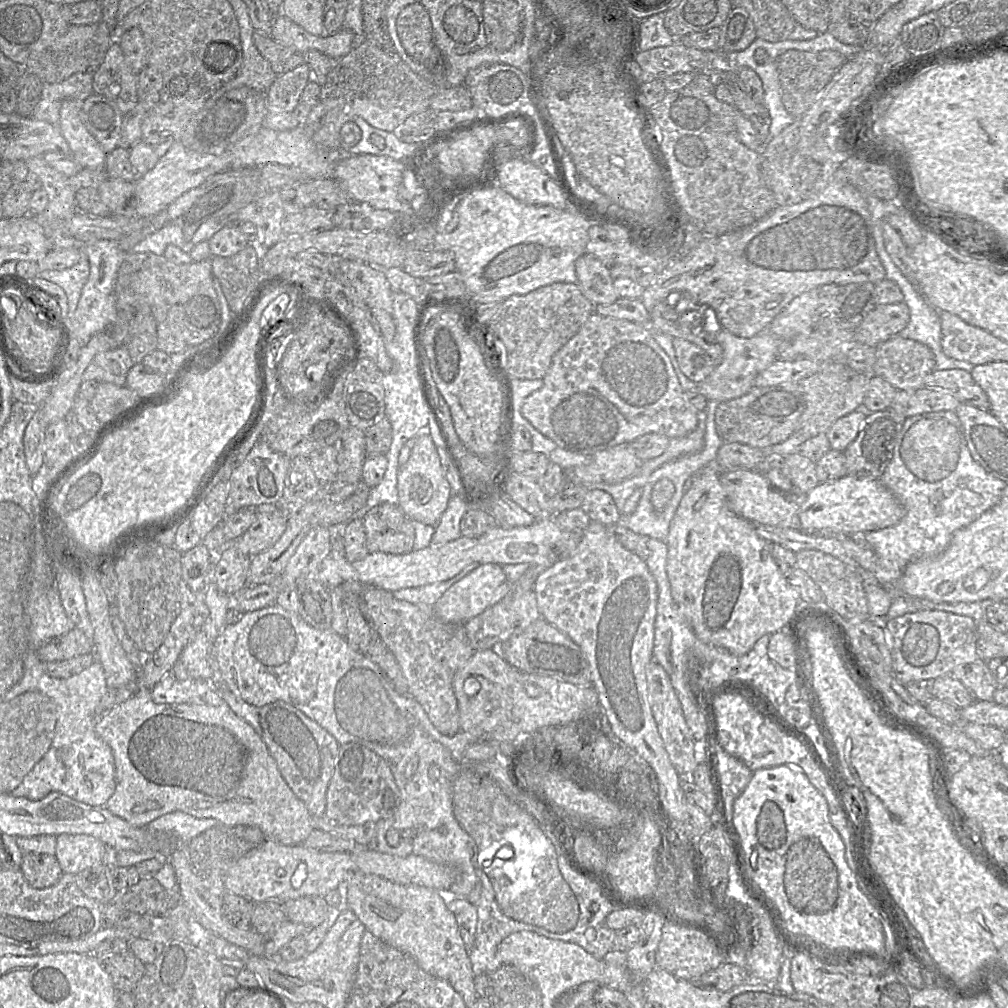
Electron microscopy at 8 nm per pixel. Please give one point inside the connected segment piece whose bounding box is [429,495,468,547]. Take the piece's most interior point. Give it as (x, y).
(447, 529)

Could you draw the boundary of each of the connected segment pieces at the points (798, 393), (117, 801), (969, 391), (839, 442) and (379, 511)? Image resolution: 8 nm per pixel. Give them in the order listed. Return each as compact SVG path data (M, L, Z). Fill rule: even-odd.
M799 383L753 387L746 394L718 403L715 411L716 431L724 443L742 443L764 449L784 442L797 428L804 409L802 387Z
M140 688L127 701L112 708L98 718L95 726L96 733L110 746L115 760L116 788L113 795L105 804L112 814L128 823L143 827L148 826L156 818L175 811L181 811L197 818L212 818L226 826L255 826L264 834L266 840L294 846L302 844L315 829L313 819L305 804L293 793L278 766L271 756L266 744L254 728L242 718L235 715L228 705L211 706L203 702L188 702L182 704L157 704L151 698L151 689Z
M935 370L924 379L924 387L950 392L961 403L990 411L990 402L987 394L975 382L971 373L966 370Z
M859 409L835 421L825 433L831 449L843 453L848 445L856 438L868 413L863 409Z
M379 504L362 521L369 553L405 554L413 550L415 529L399 505Z

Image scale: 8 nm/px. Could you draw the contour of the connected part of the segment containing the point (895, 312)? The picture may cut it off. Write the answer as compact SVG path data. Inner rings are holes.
M904 302L877 305L856 328L854 340L877 347L904 329L909 317L909 307Z

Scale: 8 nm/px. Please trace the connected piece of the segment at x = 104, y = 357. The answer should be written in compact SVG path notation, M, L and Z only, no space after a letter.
M125 344L96 355L82 375L82 381L95 380L124 386L128 371L134 365Z

